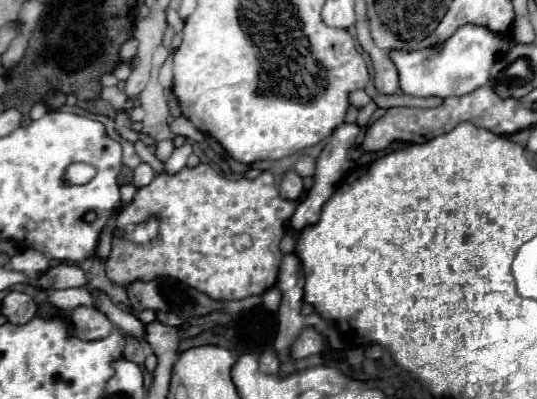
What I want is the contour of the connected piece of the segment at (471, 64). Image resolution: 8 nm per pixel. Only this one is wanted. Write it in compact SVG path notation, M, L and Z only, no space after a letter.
M465 24L449 40L423 52L389 52L397 72L399 88L411 96L463 96L489 82L489 70L497 56L509 52L515 46L515 38L491 32L487 26Z

